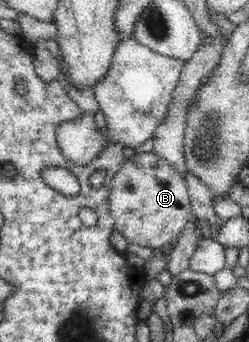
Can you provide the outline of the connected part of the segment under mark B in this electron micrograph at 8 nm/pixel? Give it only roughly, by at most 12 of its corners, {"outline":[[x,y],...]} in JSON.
{"outline":[[155,152],[111,182],[114,230],[167,250],[193,218],[184,176]]}

